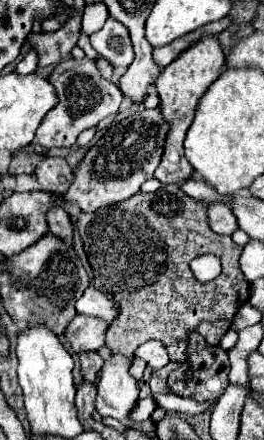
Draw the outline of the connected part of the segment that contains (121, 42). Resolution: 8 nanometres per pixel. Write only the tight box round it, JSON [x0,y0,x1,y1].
[90,17,134,69]

